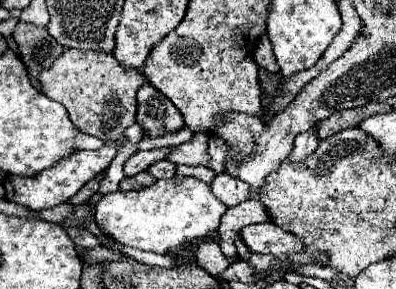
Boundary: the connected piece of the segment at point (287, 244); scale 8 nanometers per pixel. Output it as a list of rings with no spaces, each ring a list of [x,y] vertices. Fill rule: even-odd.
[[[270,220],[262,224],[250,224],[242,228],[240,234],[252,252],[272,254],[282,262],[288,262],[288,258],[296,252],[304,252],[304,244],[300,242],[300,238],[280,230],[280,226]]]

